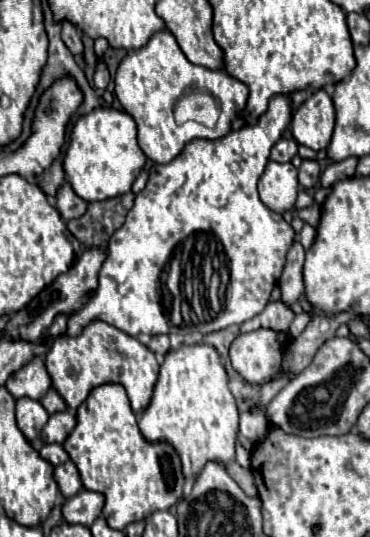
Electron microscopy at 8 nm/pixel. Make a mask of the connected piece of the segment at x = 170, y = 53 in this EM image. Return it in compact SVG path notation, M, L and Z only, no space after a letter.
M169 31L155 33L145 47L131 51L117 69L115 95L121 101L123 109L131 113L137 123L137 141L139 141L141 151L155 163L173 161L179 155L179 149L183 149L183 145L191 139L213 137L213 131L199 123L183 123L183 125L175 123L173 107L179 95L183 95L185 91L207 91L219 101L221 117L215 125L215 137L227 135L231 131L233 119L237 117L239 111L245 109L245 103L249 97L247 85L231 77L227 71L223 69L211 71L207 67L193 65L183 55L175 37Z

